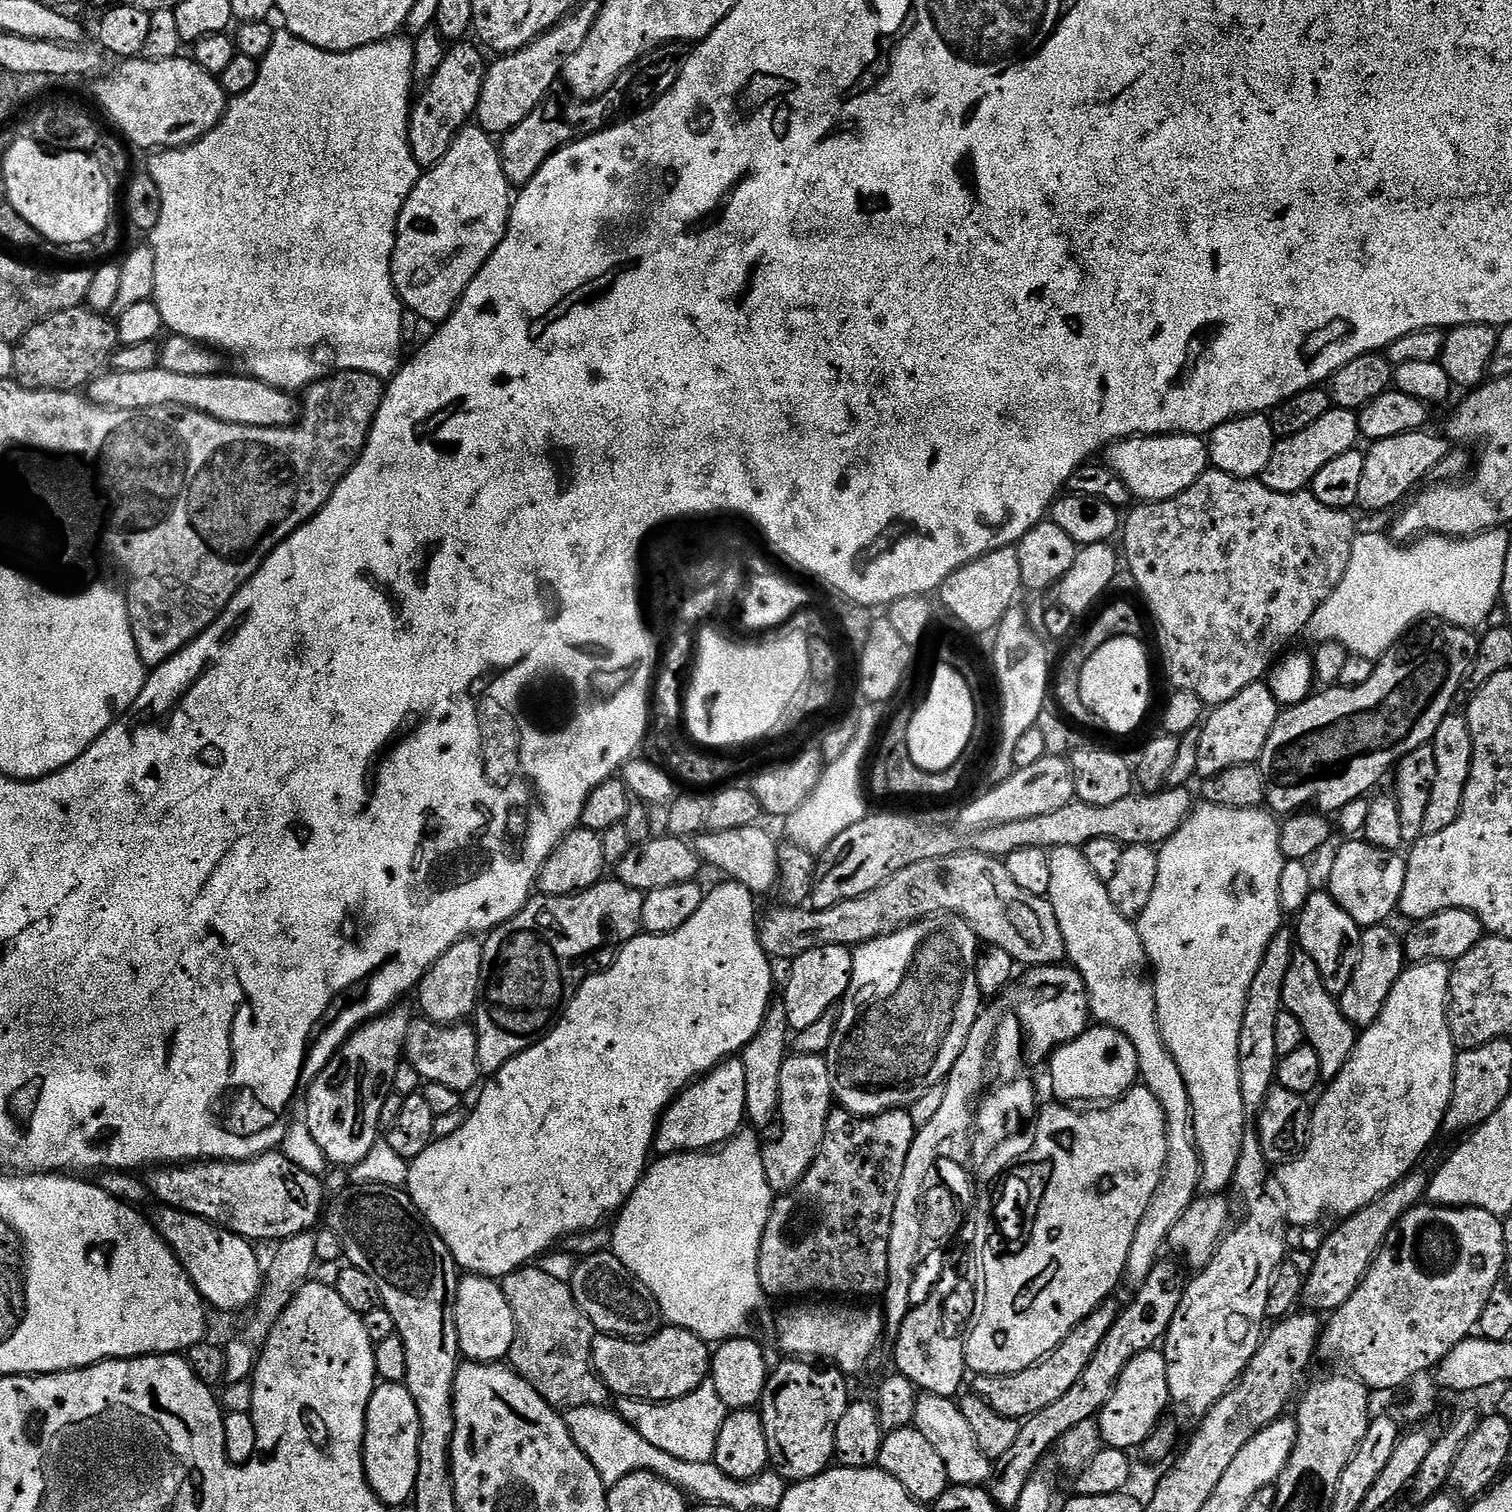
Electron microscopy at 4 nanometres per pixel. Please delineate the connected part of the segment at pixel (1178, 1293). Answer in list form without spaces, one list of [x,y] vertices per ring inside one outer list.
[[[1167,1258],[1157,1260],[1156,1265],[1152,1267],[1144,1283],[1135,1289],[1136,1297],[1129,1302],[1128,1309],[1125,1312],[1123,1309],[1117,1315],[1116,1321],[1110,1326],[1110,1330],[1104,1333],[1098,1350],[1094,1350],[1094,1358],[1090,1358],[1090,1366],[1086,1366],[1085,1372],[1082,1373],[1082,1378],[1078,1378],[1078,1382],[1074,1382],[1074,1387],[1062,1398],[1058,1398],[1058,1402],[1046,1406],[1046,1410],[1038,1410],[1038,1414],[1034,1414],[1029,1420],[1023,1421],[1018,1430],[1018,1438],[1011,1444],[1010,1451],[1007,1454],[1002,1454],[1002,1458],[994,1461],[990,1491],[992,1501],[1001,1510],[1016,1509],[1018,1498],[1022,1498],[1022,1490],[1026,1490],[1026,1482],[1041,1467],[1040,1459],[1047,1452],[1049,1455],[1053,1451],[1055,1444],[1066,1434],[1066,1430],[1071,1430],[1073,1426],[1078,1426],[1081,1422],[1097,1419],[1101,1410],[1106,1406],[1106,1402],[1110,1402],[1116,1384],[1120,1380],[1121,1374],[1126,1370],[1126,1366],[1130,1366],[1130,1362],[1134,1362],[1134,1358],[1138,1358],[1138,1354],[1153,1351],[1163,1341],[1170,1322],[1174,1322],[1174,1314],[1178,1314],[1178,1306],[1182,1302],[1186,1287],[1186,1275],[1184,1276],[1183,1270],[1180,1269],[1181,1261],[1176,1260],[1167,1260]]]

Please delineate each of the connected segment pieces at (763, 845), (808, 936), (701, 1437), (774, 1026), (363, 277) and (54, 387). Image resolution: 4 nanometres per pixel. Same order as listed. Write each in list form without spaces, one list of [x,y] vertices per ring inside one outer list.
[[[751,824],[738,830],[724,830],[722,832],[705,831],[695,837],[694,847],[696,855],[705,865],[725,872],[729,881],[746,886],[753,896],[763,898],[768,891],[777,887],[780,879],[778,866],[778,840],[775,840],[766,829]]]
[[[971,850],[919,860],[917,864],[899,868],[893,872],[891,878],[882,882],[882,886],[853,900],[838,902],[838,906],[817,909],[811,906],[779,907],[765,920],[763,917],[758,924],[760,945],[764,947],[764,953],[776,962],[791,962],[797,956],[806,954],[806,950],[814,950],[818,946],[859,946],[867,940],[876,940],[880,936],[888,935],[889,932],[897,931],[905,924],[915,924],[918,920],[936,918],[941,914],[951,914],[963,920],[975,930],[977,937],[985,945],[1006,950],[1006,954],[1010,954],[1010,958],[1014,958],[1020,966],[1060,964],[1068,954],[1066,942],[1062,938],[1062,926],[1058,926],[1058,918],[1050,901],[1043,896],[1020,889],[1014,878],[1006,874],[1003,859]]]
[[[711,1382],[704,1383],[680,1400],[645,1402],[621,1399],[619,1404],[620,1415],[634,1425],[646,1442],[658,1446],[658,1450],[666,1450],[666,1454],[674,1454],[674,1458],[682,1458],[682,1462],[706,1462],[715,1457],[718,1430],[722,1430],[726,1409]]]
[[[776,1002],[769,1007],[764,1025],[745,1047],[739,1057],[746,1066],[746,1120],[757,1133],[767,1128],[775,1129],[780,1119],[780,1091],[782,1090],[782,1066],[790,1054],[790,1029],[786,1018],[786,1006]]]
[[[287,30],[277,31],[274,42],[270,50],[265,54],[264,59],[259,61],[258,82],[246,90],[246,94],[231,97],[228,101],[228,109],[224,112],[224,117],[216,127],[203,136],[201,140],[195,140],[192,144],[187,144],[185,148],[169,148],[155,153],[156,156],[149,162],[146,168],[147,175],[154,178],[158,186],[158,194],[162,198],[162,214],[158,218],[158,226],[150,233],[150,244],[154,249],[154,290],[152,291],[152,300],[158,306],[158,314],[162,314],[162,322],[169,333],[185,336],[187,340],[196,340],[199,344],[207,346],[212,350],[219,350],[221,353],[229,352],[232,356],[237,356],[244,363],[243,371],[256,380],[266,382],[275,388],[281,388],[284,392],[293,394],[303,393],[310,385],[316,384],[319,380],[324,380],[328,376],[335,376],[338,372],[369,372],[381,378],[391,378],[400,371],[402,359],[400,355],[406,351],[406,345],[402,338],[402,318],[405,314],[404,303],[396,293],[396,287],[392,281],[392,255],[394,254],[394,242],[396,241],[396,227],[398,218],[402,214],[402,206],[406,198],[414,190],[414,186],[419,182],[422,169],[420,164],[414,158],[410,150],[408,141],[408,118],[410,115],[410,99],[408,95],[412,92],[414,85],[414,43],[411,39],[397,34],[386,40],[379,40],[376,44],[362,46],[358,50],[349,52],[327,52],[318,46],[310,46],[301,40],[299,36],[293,36]]]
[[[86,306],[62,310],[42,322],[38,322],[24,337],[14,344],[14,379],[23,388],[50,390],[51,392],[74,392],[96,379],[109,367],[120,344],[115,319],[99,312],[91,312]]]

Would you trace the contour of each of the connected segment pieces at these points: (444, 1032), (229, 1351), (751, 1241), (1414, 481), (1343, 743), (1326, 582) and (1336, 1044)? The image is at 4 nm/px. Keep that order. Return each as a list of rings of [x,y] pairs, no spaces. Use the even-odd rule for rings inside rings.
[[[413,1019],[408,1025],[404,1056],[407,1063],[412,1064],[414,1070],[418,1070],[421,1081],[438,1086],[450,1086],[450,1090],[461,1094],[467,1094],[472,1087],[475,1089],[482,1080],[478,1066],[476,1029],[467,1023],[437,1026],[431,1020]]]
[[[311,1231],[302,1232],[288,1240],[281,1241],[270,1264],[266,1266],[264,1285],[250,1321],[244,1330],[228,1344],[225,1343],[226,1372],[224,1381],[227,1385],[248,1380],[255,1371],[259,1359],[259,1350],[264,1347],[274,1325],[280,1320],[286,1306],[292,1301],[297,1289],[309,1281],[313,1266],[316,1266],[316,1237]]]
[[[741,1131],[740,1135],[715,1150],[678,1152],[675,1156],[661,1156],[644,1173],[639,1186],[634,1190],[634,1194],[624,1203],[624,1207],[615,1217],[616,1229],[612,1228],[610,1232],[610,1251],[618,1258],[618,1262],[622,1262],[622,1266],[626,1266],[626,1270],[635,1280],[642,1282],[642,1286],[646,1286],[646,1290],[650,1290],[650,1294],[658,1302],[661,1317],[671,1327],[690,1330],[696,1336],[703,1338],[705,1342],[730,1340],[743,1333],[740,1331],[747,1326],[748,1319],[759,1310],[760,1303],[765,1303],[766,1300],[760,1285],[758,1262],[760,1261],[762,1238],[768,1225],[768,1215],[772,1212],[773,1199],[774,1193],[770,1182],[766,1182],[766,1170],[762,1166],[762,1140],[755,1131]]]
[[[1428,431],[1407,432],[1398,434],[1398,438],[1377,440],[1369,447],[1372,449],[1364,452],[1362,479],[1358,481],[1358,498],[1355,503],[1357,509],[1361,508],[1361,513],[1387,513],[1387,508],[1407,501],[1425,483],[1423,480],[1439,469],[1441,462],[1448,457],[1450,444],[1443,435],[1435,436]]]
[[[1439,618],[1420,622],[1376,661],[1374,674],[1362,686],[1333,686],[1308,696],[1301,704],[1285,707],[1274,722],[1274,730],[1270,730],[1258,761],[1267,807],[1276,814],[1292,814],[1307,809],[1311,800],[1317,800],[1321,813],[1336,814],[1350,802],[1367,797],[1373,791],[1371,788],[1384,775],[1387,777],[1410,750],[1431,744],[1438,726],[1442,726],[1442,718],[1453,711],[1452,703],[1464,676],[1466,680],[1469,675],[1479,645],[1475,631],[1446,624]]]
[[[1214,467],[1203,472],[1198,482],[1190,486],[1190,490],[1174,498],[1137,503],[1122,520],[1122,556],[1123,559],[1124,556],[1128,559],[1132,580],[1136,583],[1141,598],[1148,603],[1147,615],[1150,620],[1152,615],[1152,620],[1156,623],[1156,640],[1160,643],[1160,656],[1164,659],[1164,672],[1173,684],[1171,687],[1176,690],[1190,690],[1190,694],[1198,694],[1198,698],[1202,698],[1205,706],[1215,706],[1230,702],[1230,698],[1234,698],[1238,690],[1246,690],[1246,686],[1261,683],[1281,653],[1289,647],[1287,644],[1299,632],[1301,635],[1307,629],[1310,618],[1314,618],[1314,610],[1318,610],[1318,606],[1322,606],[1322,602],[1326,602],[1326,598],[1334,594],[1338,582],[1342,582],[1346,566],[1350,566],[1354,538],[1358,535],[1358,524],[1355,519],[1352,521],[1352,514],[1343,508],[1322,506],[1322,502],[1318,502],[1311,491],[1275,492],[1260,483],[1259,479],[1243,480]]]
[[[1298,950],[1290,958],[1290,970],[1286,970],[1286,982],[1282,985],[1282,998],[1283,1011],[1294,1014],[1294,1018],[1302,1022],[1305,1041],[1318,1054],[1318,1062],[1322,1064],[1323,1079],[1334,1079],[1354,1050],[1358,1029],[1342,1014],[1339,999],[1326,990],[1322,974],[1318,974],[1318,966],[1314,966],[1314,958],[1310,958],[1310,954]]]

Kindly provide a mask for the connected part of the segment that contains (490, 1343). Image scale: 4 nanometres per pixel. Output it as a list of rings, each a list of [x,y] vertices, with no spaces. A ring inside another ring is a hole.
[[[468,1274],[461,1279],[456,1295],[456,1325],[460,1355],[465,1361],[494,1364],[503,1361],[512,1351],[516,1337],[514,1314],[510,1302],[506,1302],[503,1287],[491,1276]]]

